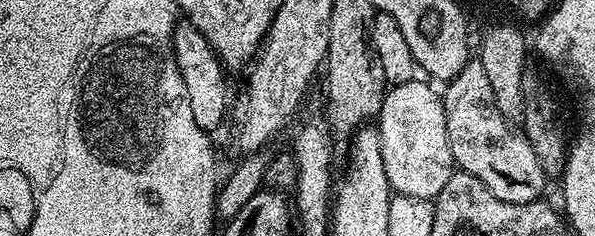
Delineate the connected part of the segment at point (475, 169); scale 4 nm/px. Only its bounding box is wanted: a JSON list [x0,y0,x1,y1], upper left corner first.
[443,59,546,203]

